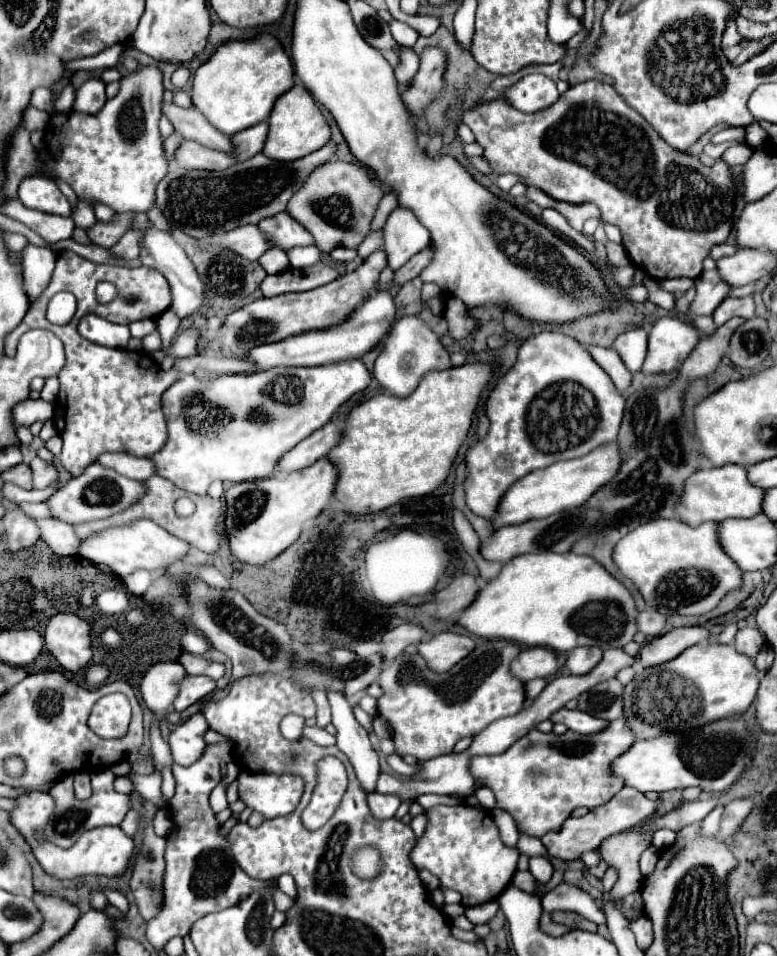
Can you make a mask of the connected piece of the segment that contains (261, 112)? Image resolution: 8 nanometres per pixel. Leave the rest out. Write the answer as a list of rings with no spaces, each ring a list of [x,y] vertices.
[[[256,34],[248,40],[228,40],[196,70],[192,80],[192,102],[206,120],[224,134],[236,134],[268,120],[278,96],[294,86],[294,68],[278,38]]]

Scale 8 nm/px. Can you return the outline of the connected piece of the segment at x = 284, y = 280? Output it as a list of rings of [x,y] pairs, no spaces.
[[[318,262],[318,264],[304,268],[304,270],[288,268],[280,274],[266,276],[260,290],[266,298],[280,296],[286,292],[306,292],[306,290],[314,290],[318,286],[330,284],[338,276],[340,276],[340,272],[336,270],[336,266],[330,266],[326,262]]]

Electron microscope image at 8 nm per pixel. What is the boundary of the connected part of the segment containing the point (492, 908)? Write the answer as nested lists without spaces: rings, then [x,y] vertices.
[[[490,900],[490,902],[484,902],[482,906],[466,908],[466,918],[472,924],[486,924],[496,916],[496,912],[498,912],[498,900]]]

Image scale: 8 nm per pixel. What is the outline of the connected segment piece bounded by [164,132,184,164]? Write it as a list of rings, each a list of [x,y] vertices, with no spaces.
[[[170,134],[168,138],[164,138],[164,150],[166,150],[166,160],[168,160],[168,164],[172,164],[174,162],[174,150],[178,150],[178,146],[182,144],[182,136],[180,134]]]

